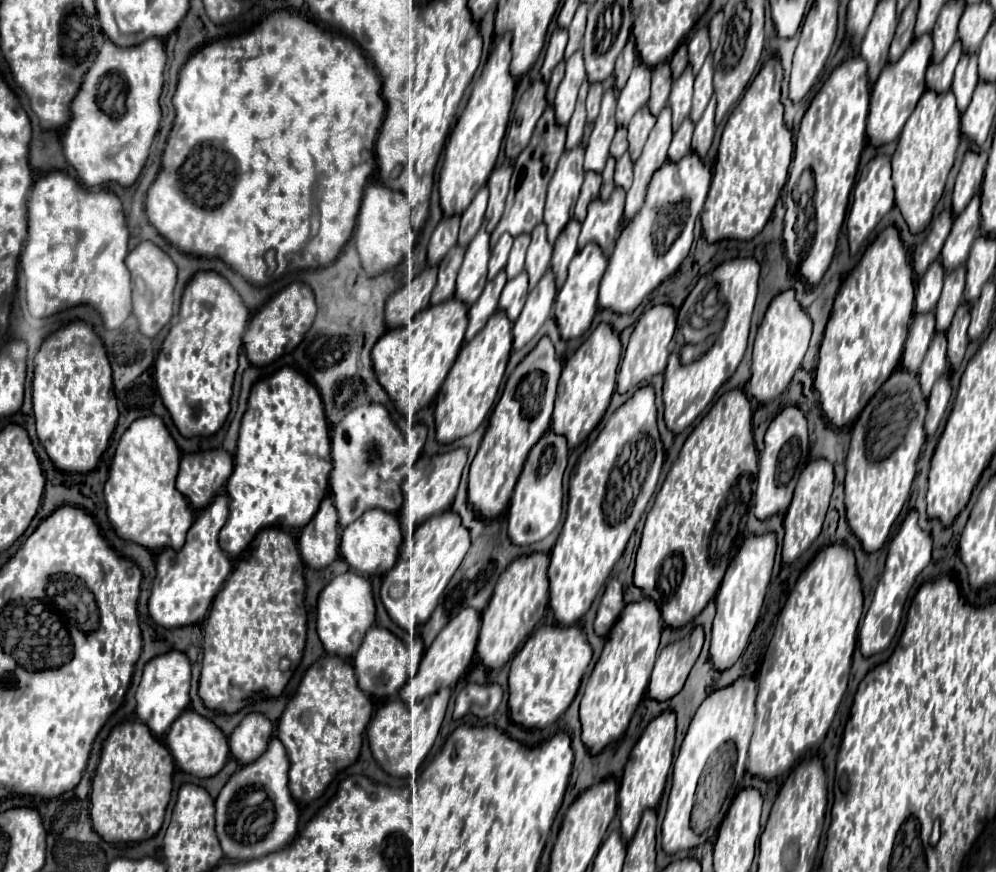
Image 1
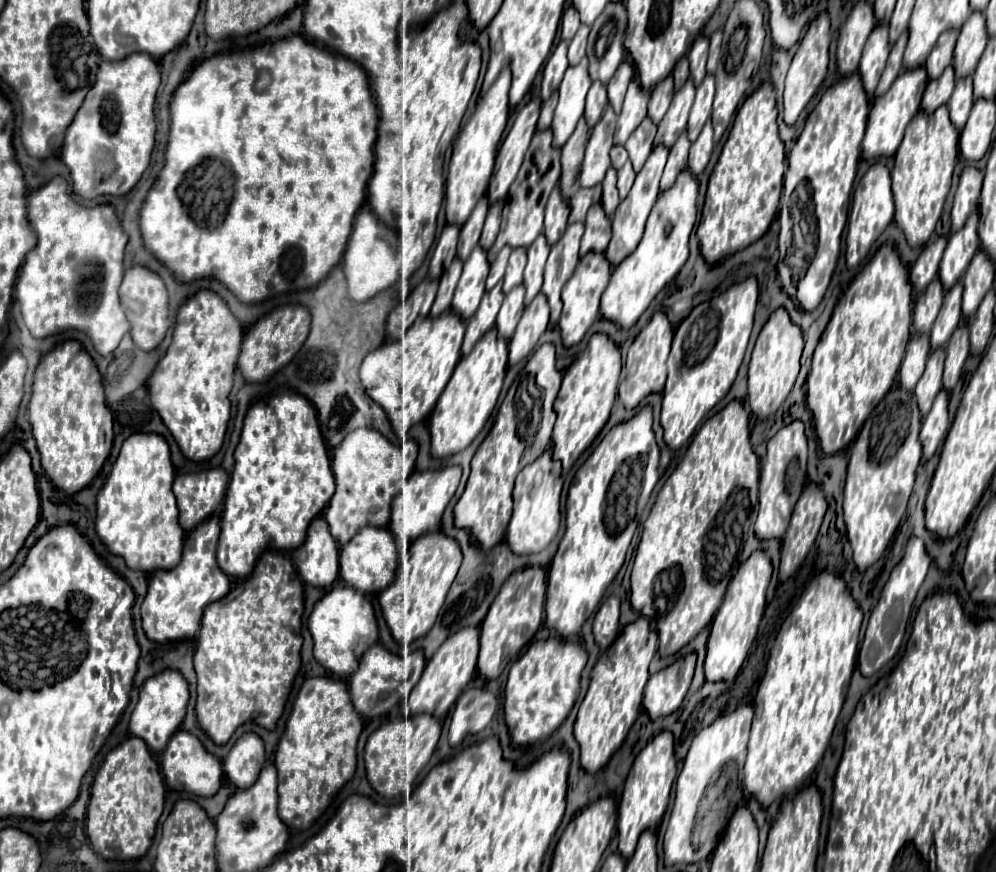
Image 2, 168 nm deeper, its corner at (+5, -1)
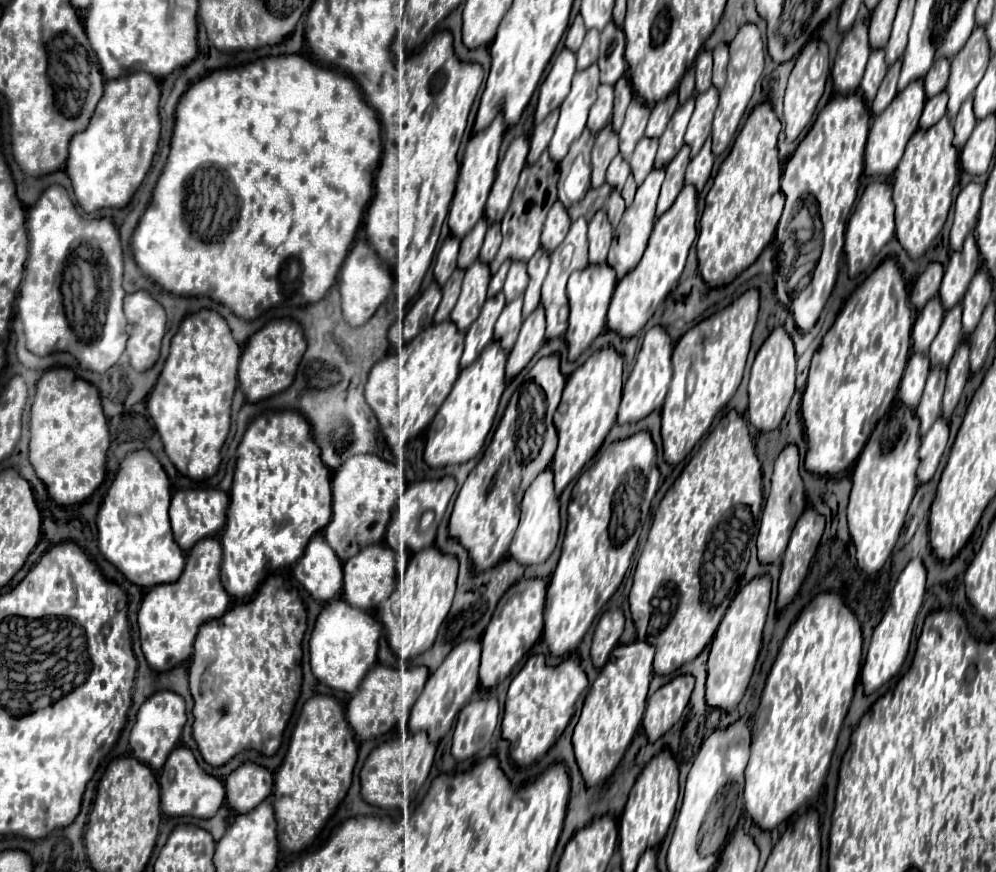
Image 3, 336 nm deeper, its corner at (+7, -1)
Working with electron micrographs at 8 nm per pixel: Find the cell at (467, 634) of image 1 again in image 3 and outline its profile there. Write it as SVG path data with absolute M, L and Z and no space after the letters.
M463 640L461 644L457 644L447 658L441 662L441 666L427 678L423 692L419 694L417 702L411 708L411 716L409 716L409 730L427 730L431 742L439 742L451 728L457 712L469 702L471 694L475 692L477 684L479 684L479 658L481 658L481 644L479 640Z

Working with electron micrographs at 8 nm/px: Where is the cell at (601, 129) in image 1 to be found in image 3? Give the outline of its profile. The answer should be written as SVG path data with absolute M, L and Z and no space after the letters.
M607 124L597 136L591 150L591 188L599 188L605 182L605 172L613 156L619 152L619 140L611 124Z

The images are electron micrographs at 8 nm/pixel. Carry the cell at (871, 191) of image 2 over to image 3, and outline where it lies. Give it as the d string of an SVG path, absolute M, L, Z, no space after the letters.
M871 182L863 196L859 198L855 212L849 218L847 230L845 230L845 260L849 266L849 276L857 276L863 272L873 256L895 236L895 216L893 216L893 202L891 202L891 184L887 182Z

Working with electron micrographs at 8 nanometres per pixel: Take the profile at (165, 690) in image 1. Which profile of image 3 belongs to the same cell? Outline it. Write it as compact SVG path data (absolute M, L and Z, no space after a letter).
M159 690L155 694L151 694L139 708L137 716L135 716L135 724L131 728L131 736L129 736L129 746L135 758L139 758L141 762L145 762L149 768L153 770L161 770L163 762L167 760L167 754L177 746L179 738L181 738L181 730L185 726L185 700L171 690Z

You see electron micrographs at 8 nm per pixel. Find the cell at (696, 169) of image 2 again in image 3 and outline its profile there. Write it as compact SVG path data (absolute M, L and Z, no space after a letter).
M707 138L703 148L699 150L699 154L693 156L689 166L687 166L685 184L693 184L701 192L705 182L709 180L711 168L713 168L713 152L711 152L711 138Z

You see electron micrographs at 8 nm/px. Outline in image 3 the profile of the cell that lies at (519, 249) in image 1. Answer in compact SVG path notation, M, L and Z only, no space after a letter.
M511 262L505 286L503 286L503 294L507 298L507 302L515 300L519 294L523 294L523 290L527 288L529 276L527 276L527 264L525 262Z

